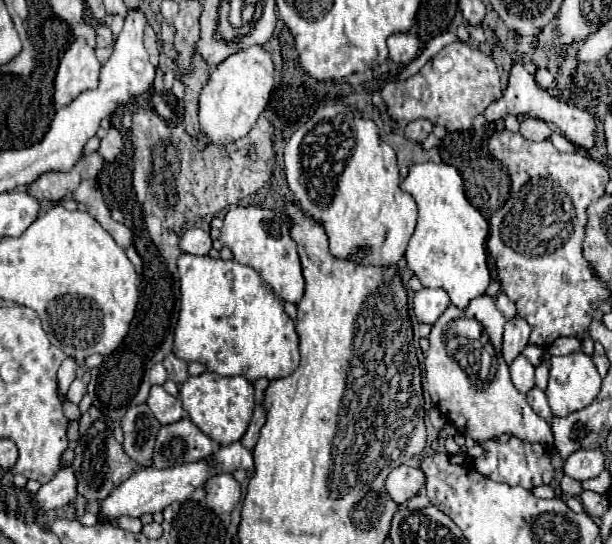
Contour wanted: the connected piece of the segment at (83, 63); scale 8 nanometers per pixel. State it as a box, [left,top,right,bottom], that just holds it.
[54,39,100,107]

